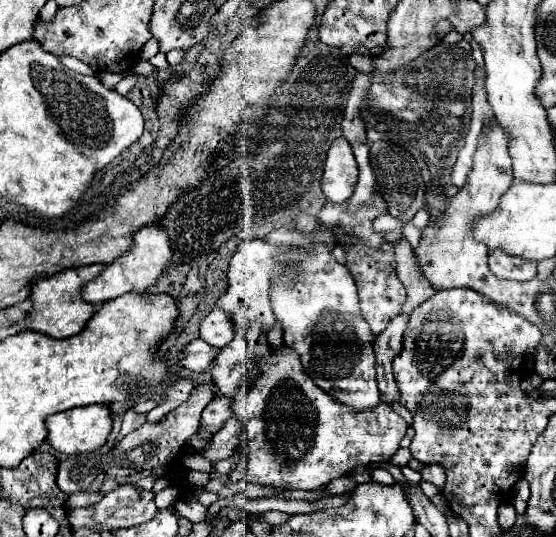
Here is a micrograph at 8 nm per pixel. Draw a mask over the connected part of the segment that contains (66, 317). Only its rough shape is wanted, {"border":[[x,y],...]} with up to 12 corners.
{"border":[[107,265],[65,269],[33,285],[29,329],[67,339],[95,305],[81,289]]}

